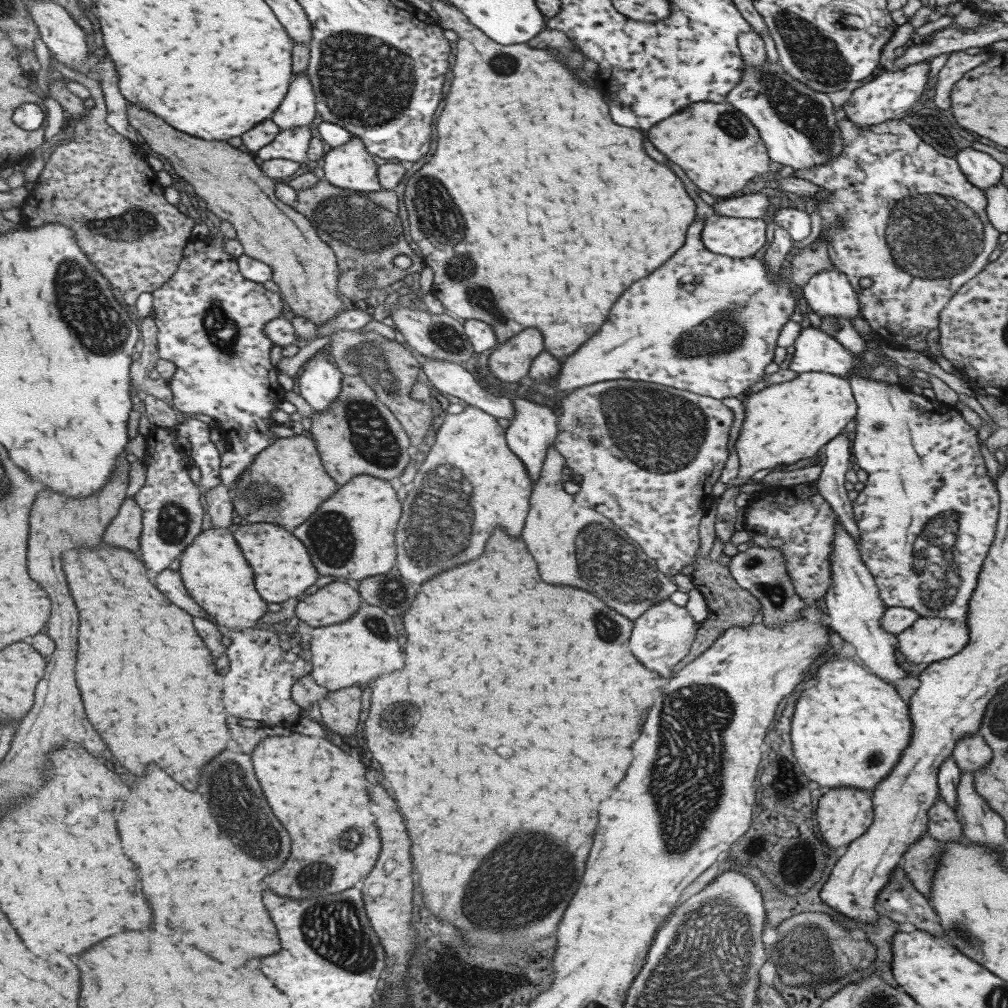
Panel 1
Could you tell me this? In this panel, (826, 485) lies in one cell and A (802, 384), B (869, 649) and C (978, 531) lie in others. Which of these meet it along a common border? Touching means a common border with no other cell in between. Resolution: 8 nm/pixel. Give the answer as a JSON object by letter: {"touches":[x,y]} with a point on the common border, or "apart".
{"A":{"touches":[831,438]},"B":{"touches":[848,534]},"C":{"touches":[855,526]}}

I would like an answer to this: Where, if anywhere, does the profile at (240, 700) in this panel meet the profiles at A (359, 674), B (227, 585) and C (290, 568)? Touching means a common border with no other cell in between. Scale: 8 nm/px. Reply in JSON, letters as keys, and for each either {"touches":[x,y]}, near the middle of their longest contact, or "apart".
{"A":{"touches":[312,665]},"B":{"touches":[233,627]},"C":"apart"}

